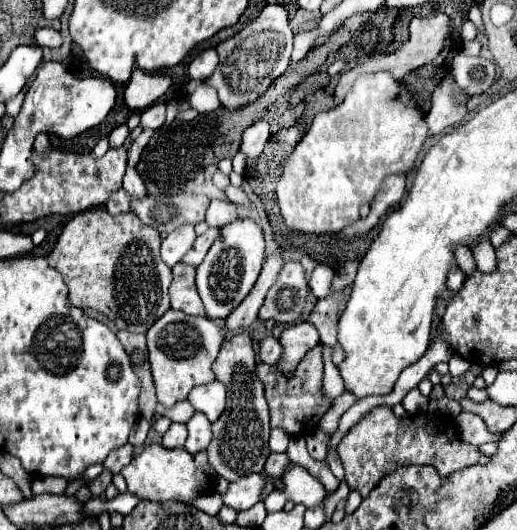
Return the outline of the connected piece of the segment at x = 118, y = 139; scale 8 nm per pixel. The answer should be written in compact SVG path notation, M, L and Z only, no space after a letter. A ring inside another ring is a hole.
M126 122L120 124L120 126L116 126L116 128L110 132L110 146L122 146L122 144L126 142L128 134L130 134L130 130L128 130Z

